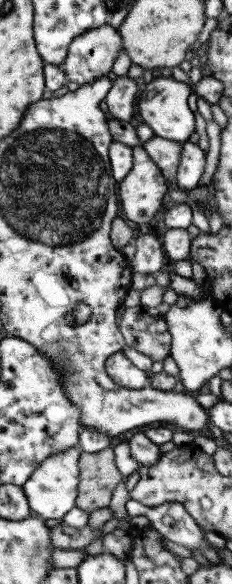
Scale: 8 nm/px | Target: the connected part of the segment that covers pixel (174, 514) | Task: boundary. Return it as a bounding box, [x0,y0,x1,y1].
[129,499,207,550]

